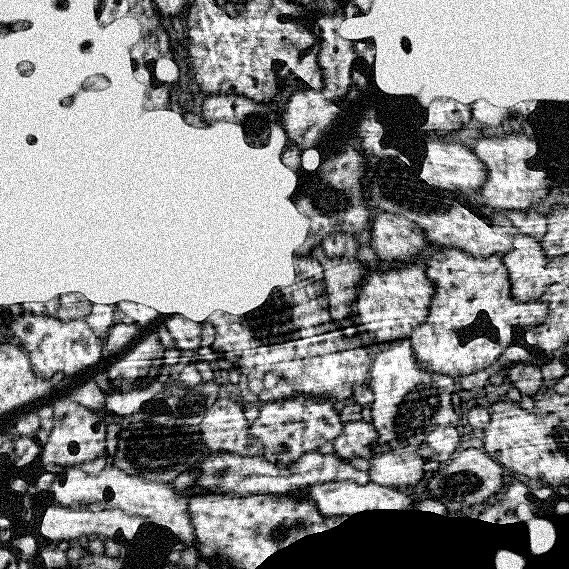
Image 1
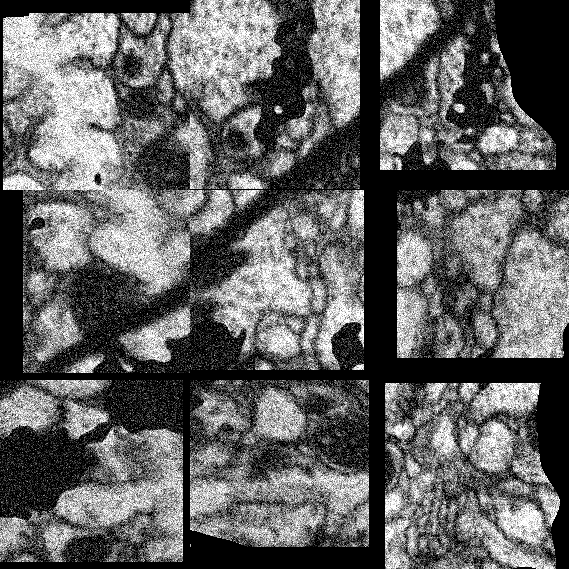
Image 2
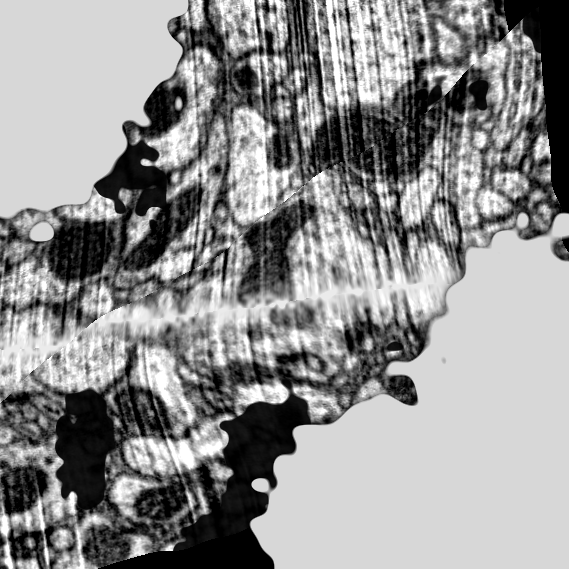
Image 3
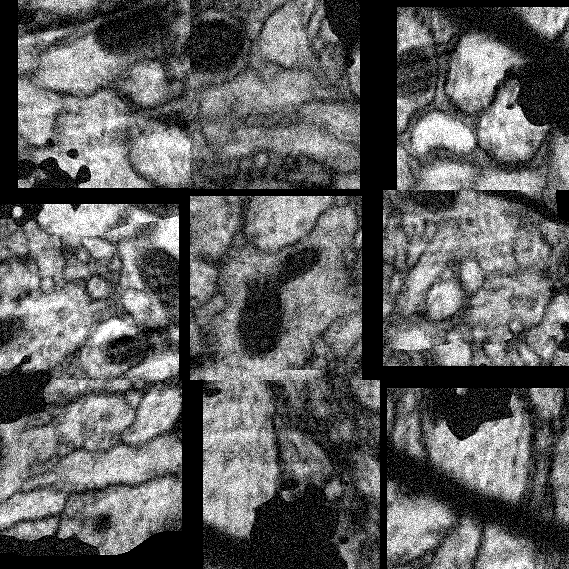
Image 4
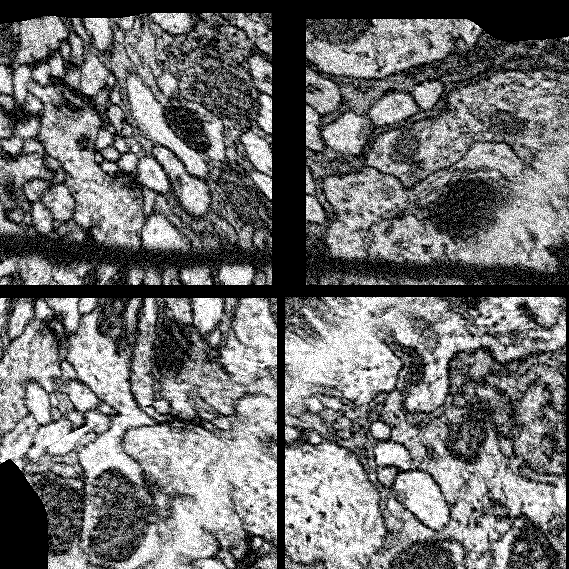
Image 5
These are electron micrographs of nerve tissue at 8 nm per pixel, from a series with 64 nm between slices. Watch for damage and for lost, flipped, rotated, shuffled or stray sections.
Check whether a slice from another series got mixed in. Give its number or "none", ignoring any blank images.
5

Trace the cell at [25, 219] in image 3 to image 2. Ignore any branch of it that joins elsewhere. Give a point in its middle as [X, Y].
[60, 228]

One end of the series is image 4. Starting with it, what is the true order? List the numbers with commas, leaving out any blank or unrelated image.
4, 1, 3, 2

